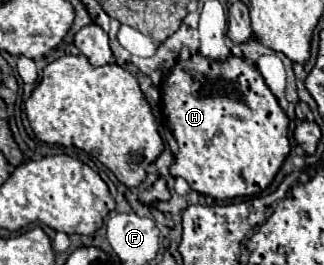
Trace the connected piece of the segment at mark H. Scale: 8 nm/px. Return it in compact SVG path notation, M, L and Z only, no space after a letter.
M193 54L189 60L177 62L165 76L163 104L169 110L173 136L179 146L179 152L169 170L173 176L185 178L191 190L203 196L213 196L215 200L255 196L273 182L275 174L289 154L289 120L285 112L281 110L277 98L267 88L257 68L233 54L229 54L229 58L223 62L207 60L201 54Z

